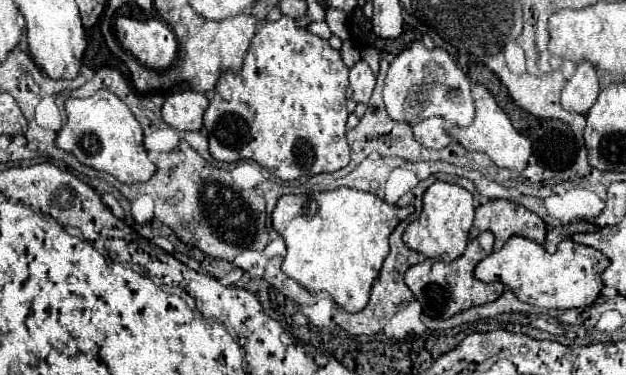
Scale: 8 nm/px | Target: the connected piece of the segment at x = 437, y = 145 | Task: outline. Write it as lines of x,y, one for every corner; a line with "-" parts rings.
427,118
427,120
411,126
415,140
419,144
423,144
427,148
435,148
435,150
441,150
447,144
451,144
451,139
453,143
458,143
449,134
449,130
453,127
455,125
444,118

